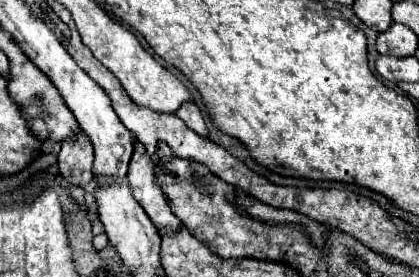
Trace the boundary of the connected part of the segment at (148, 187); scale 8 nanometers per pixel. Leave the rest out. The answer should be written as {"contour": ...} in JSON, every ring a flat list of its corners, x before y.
{"contour":[[134,141,134,155,132,155,130,169,128,169,128,185,130,185,132,197,144,207,144,211,148,213,148,217,152,219,156,229,168,227,172,231,178,231,182,227,182,223,170,211,170,205,168,205,164,193,160,191,160,187,156,187,158,185,156,179,154,177,150,179,152,165,154,165,154,161,150,159,150,155,142,147,142,143]]}

